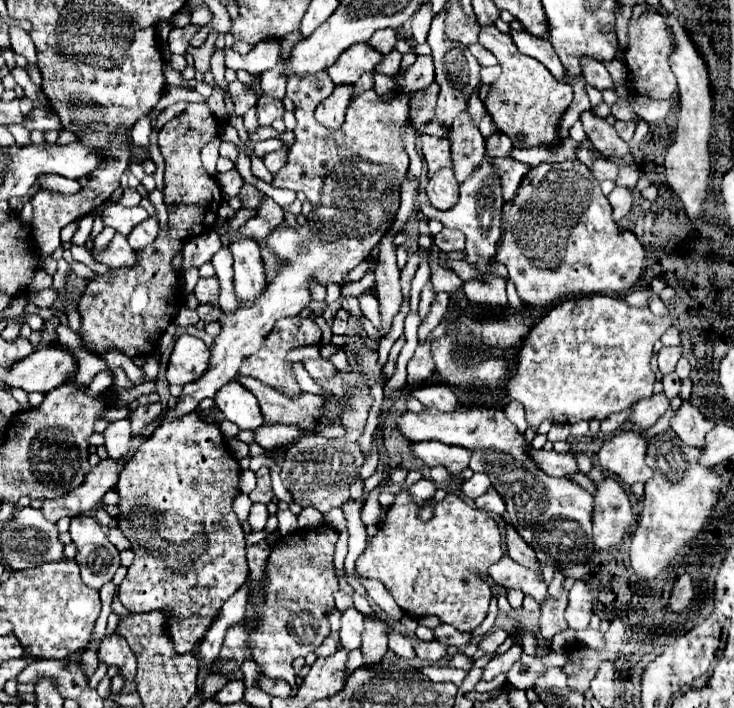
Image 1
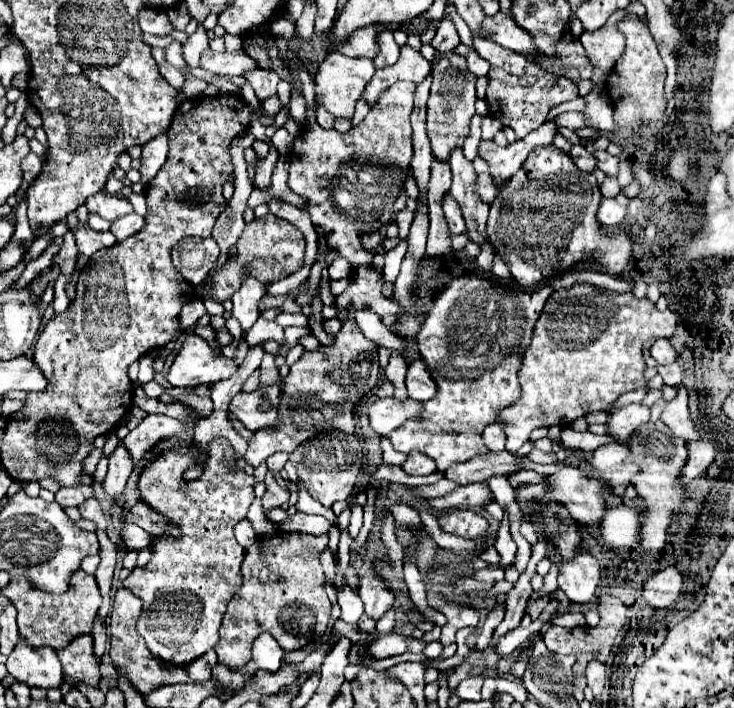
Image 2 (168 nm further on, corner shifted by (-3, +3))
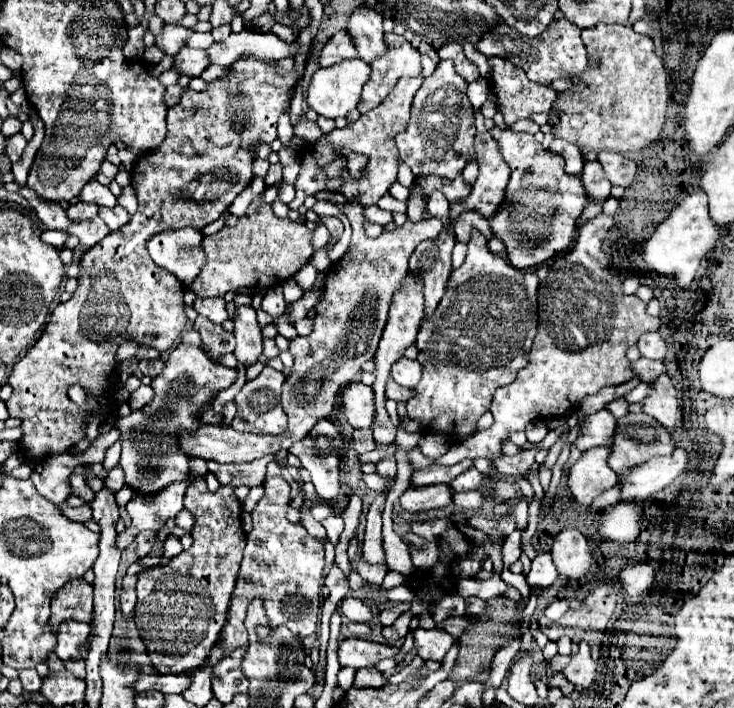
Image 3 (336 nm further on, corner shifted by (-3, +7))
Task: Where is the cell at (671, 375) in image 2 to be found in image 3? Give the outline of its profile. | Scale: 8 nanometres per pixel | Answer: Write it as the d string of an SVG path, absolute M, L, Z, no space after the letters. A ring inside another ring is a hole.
M641 357L639 361L635 361L631 367L635 369L635 375L639 375L643 381L653 381L653 379L659 377L661 373L667 373L663 361L645 359L645 357Z

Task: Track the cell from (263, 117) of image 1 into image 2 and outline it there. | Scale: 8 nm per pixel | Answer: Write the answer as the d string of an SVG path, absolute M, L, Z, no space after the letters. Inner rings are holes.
M253 69L253 73L245 73L243 77L251 83L251 87L255 89L255 93L257 93L257 97L261 101L265 101L267 97L271 97L271 95L277 93L277 81L279 81L279 77L277 77L275 71Z

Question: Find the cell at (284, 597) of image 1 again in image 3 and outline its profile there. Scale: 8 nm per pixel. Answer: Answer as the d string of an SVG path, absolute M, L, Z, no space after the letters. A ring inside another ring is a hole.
M271 461L267 465L267 479L265 479L265 495L261 497L261 501L257 503L255 511L251 513L253 517L253 531L247 533L247 547L245 547L245 557L241 561L241 569L239 569L239 577L237 577L237 587L233 591L231 597L231 607L229 607L229 619L223 627L223 631L219 633L219 641L217 647L227 655L233 649L245 649L247 647L247 635L245 635L245 613L247 607L253 599L261 599L263 607L267 611L267 619L271 623L271 627L279 627L285 625L291 633L295 633L297 637L309 637L317 631L319 625L319 613L321 613L321 585L323 585L323 545L313 539L307 529L303 525L293 525L287 521L285 517L285 499L289 499L291 487L287 483L287 479L281 473L281 467Z

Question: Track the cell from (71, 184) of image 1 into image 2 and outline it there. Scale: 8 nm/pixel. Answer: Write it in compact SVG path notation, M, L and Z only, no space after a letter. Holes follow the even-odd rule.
M33 151L27 153L27 157L23 159L23 181L33 183L35 177L41 173L41 157L37 157Z

